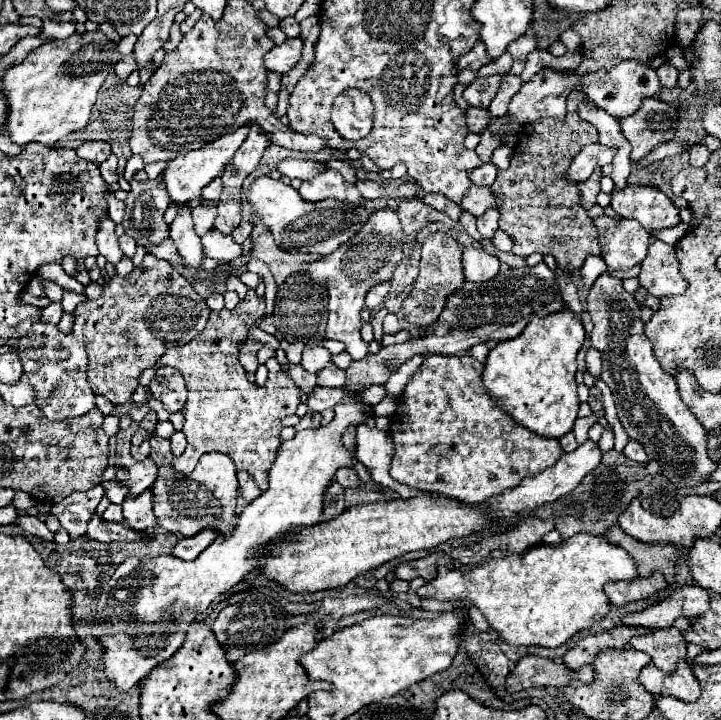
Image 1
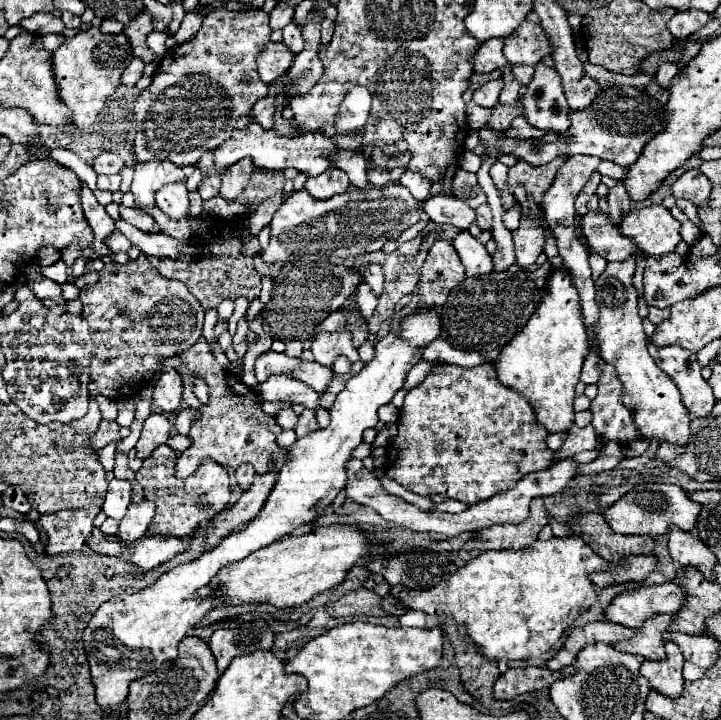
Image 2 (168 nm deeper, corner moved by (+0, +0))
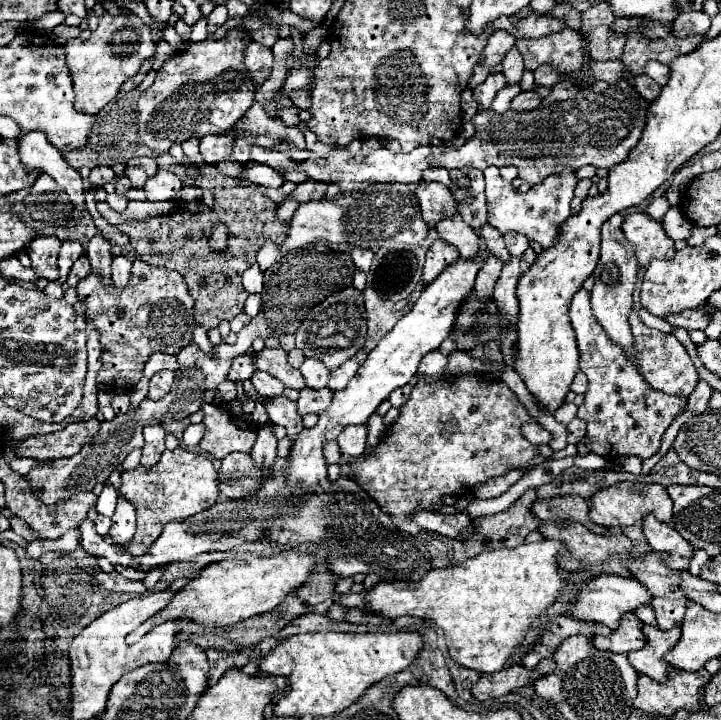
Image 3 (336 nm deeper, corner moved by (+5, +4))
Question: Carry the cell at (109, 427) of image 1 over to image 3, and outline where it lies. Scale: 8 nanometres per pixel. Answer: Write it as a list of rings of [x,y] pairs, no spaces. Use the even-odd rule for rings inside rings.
[[[96,417],[88,421],[68,423],[62,431],[50,435],[34,435],[22,443],[12,443],[18,457],[30,457],[36,461],[50,461],[76,455],[98,433],[100,421]]]

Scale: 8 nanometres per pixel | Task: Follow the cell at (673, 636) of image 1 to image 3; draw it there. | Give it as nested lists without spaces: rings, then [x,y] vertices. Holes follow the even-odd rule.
[[[628,613],[620,619],[618,629],[614,629],[608,637],[594,635],[590,643],[600,651],[612,651],[612,653],[630,653],[640,647],[644,647],[644,633],[642,633],[642,621],[636,619],[634,613]]]

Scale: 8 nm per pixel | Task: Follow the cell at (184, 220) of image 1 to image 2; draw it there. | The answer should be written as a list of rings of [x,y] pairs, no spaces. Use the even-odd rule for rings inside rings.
[[[185,183],[165,185],[157,191],[157,207],[169,215],[171,219],[187,219],[189,217],[189,191]]]

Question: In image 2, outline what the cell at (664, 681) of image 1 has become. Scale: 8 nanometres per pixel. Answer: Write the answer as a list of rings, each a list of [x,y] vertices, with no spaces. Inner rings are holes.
[[[675,643],[665,645],[667,659],[665,661],[643,661],[641,675],[649,679],[655,691],[677,699],[683,695],[683,655]]]

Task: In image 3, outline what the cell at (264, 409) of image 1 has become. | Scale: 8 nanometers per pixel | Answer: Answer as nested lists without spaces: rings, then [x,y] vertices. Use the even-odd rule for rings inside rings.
[[[204,403],[202,413],[204,413],[206,433],[198,445],[200,451],[216,459],[224,459],[228,453],[234,453],[234,451],[250,453],[256,441],[254,431],[238,429],[232,421],[234,417],[222,411],[218,405]]]

